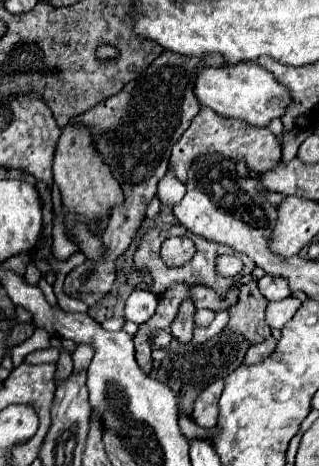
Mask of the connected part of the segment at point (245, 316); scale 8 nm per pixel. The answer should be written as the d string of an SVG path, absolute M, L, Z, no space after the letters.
M246 283L240 287L240 299L238 305L232 307L230 313L230 325L232 331L242 331L242 335L250 343L260 343L270 337L270 325L268 335L264 335L264 311L268 301L258 291L256 283Z

